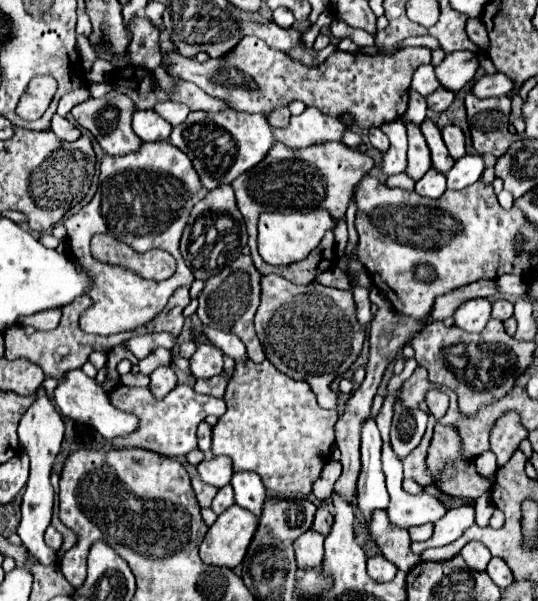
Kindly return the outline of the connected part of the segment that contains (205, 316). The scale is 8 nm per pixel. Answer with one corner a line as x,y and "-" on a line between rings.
238,256
228,268
224,268
218,276
212,276
204,282
204,290
200,292
198,300
198,318
202,324
208,324
216,330
222,332
232,332
234,336
238,336
246,350
248,350
248,358
252,362
262,362
264,360
264,352
260,348
260,342
256,340
256,332
252,328
252,320
256,314
256,308
260,304
260,272
256,272
250,256

